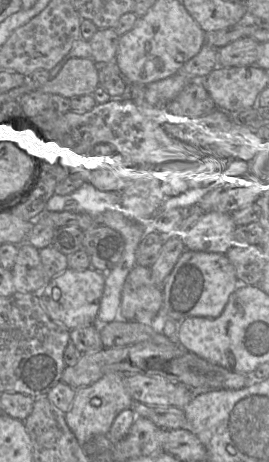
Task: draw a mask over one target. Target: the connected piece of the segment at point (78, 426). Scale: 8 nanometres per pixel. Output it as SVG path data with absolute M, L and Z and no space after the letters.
M123 372L109 373L94 384L76 390L65 419L81 445L95 435L107 435L115 417L122 410L131 408L133 400L124 384L125 375Z

